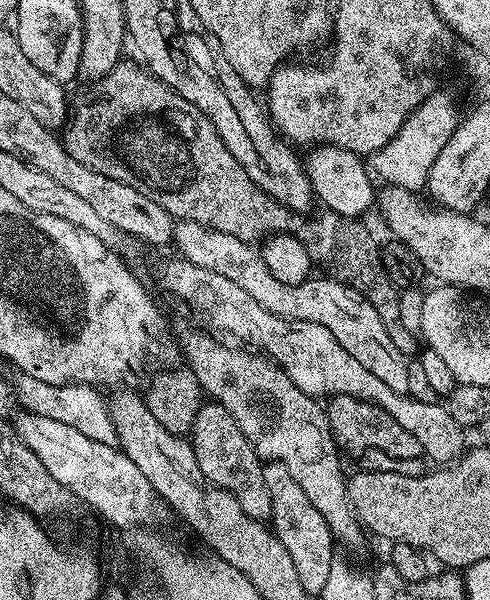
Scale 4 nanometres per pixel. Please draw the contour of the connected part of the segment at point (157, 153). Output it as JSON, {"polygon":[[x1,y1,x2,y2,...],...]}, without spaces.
{"polygon":[[129,57,122,58,121,62,115,65,115,69,111,69,109,73,99,81,88,84,84,88,86,91,71,103,71,114,68,116,67,122,63,128,63,142,67,153,71,153,71,157,75,157,75,161,87,165,87,169,95,169,95,173,103,173,103,177,111,177,111,181,123,181,123,185,131,185,131,189,139,189,139,193,143,193,143,197,151,197,151,201,155,201,155,205,163,205,163,209,167,209,167,213,173,216,174,220,195,221,204,227,215,229,219,233,231,233,231,237,239,237,244,243,256,244,258,241,264,240,271,235,293,235,303,245,303,249,307,249,307,253,311,257,311,261,318,268,322,267,324,274,342,283,344,287,350,287,352,291,358,291,360,295,368,301,375,309,375,313,379,313,379,317,385,322,387,333,391,337,391,341,395,345,395,349,399,349,399,353,403,353,406,357,413,357,417,351,418,336,405,328,400,323,399,317,399,297,401,291,387,277,387,273,381,264,378,244,373,244,369,240,369,231,364,227,363,222,356,218,341,216,331,210,322,210,322,215,314,214,312,217,306,217,301,213,288,211,282,203,275,202,270,195,263,193,255,185,255,181,251,181,251,177,247,177,247,173,243,169,243,165,239,165,239,161,235,161,235,157,231,157,231,153,227,153,227,145,223,145,223,141,219,137,219,133,215,129,215,125,211,125,211,121,199,109,195,109,195,105,191,105,191,101,187,101,183,97,179,97,179,93,175,93,163,81,153,78,148,69,140,62,132,63]]}

